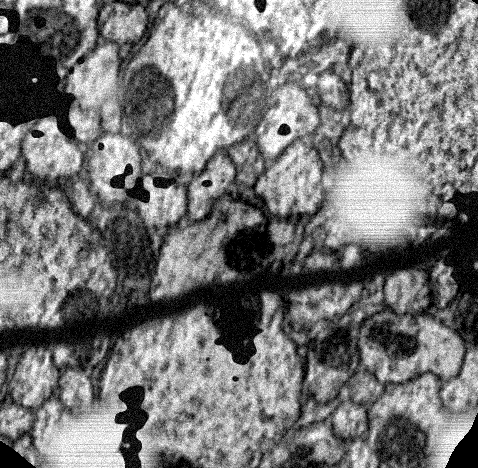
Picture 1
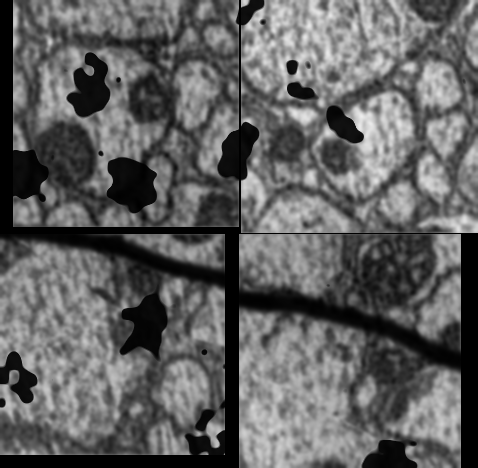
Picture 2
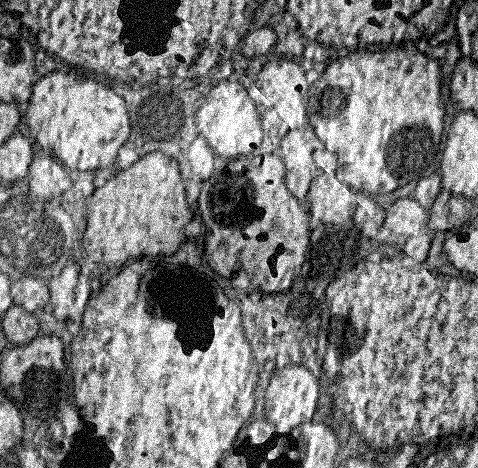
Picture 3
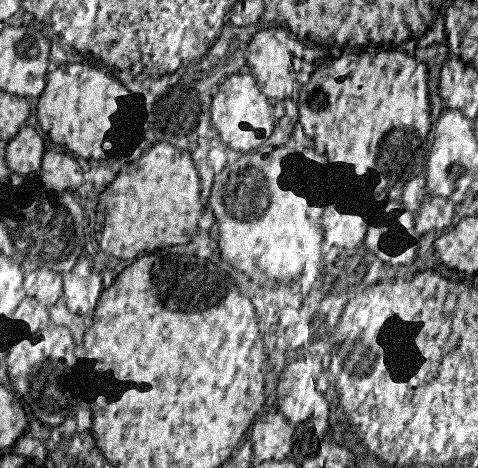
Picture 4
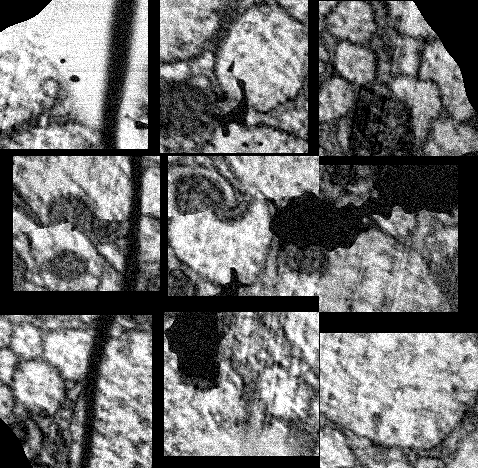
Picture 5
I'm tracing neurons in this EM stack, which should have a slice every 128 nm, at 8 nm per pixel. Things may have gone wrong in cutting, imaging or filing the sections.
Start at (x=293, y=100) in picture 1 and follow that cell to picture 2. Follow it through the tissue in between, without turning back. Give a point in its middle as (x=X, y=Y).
(x=196, y=86)

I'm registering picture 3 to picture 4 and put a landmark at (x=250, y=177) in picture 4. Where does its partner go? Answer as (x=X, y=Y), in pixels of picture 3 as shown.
(x=238, y=181)

